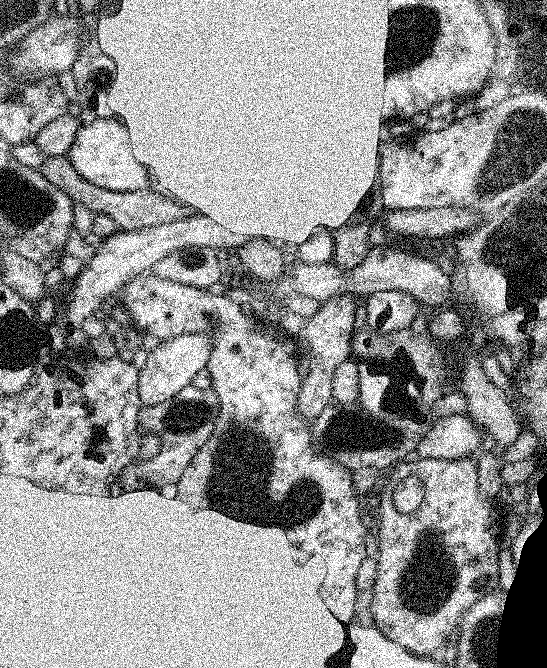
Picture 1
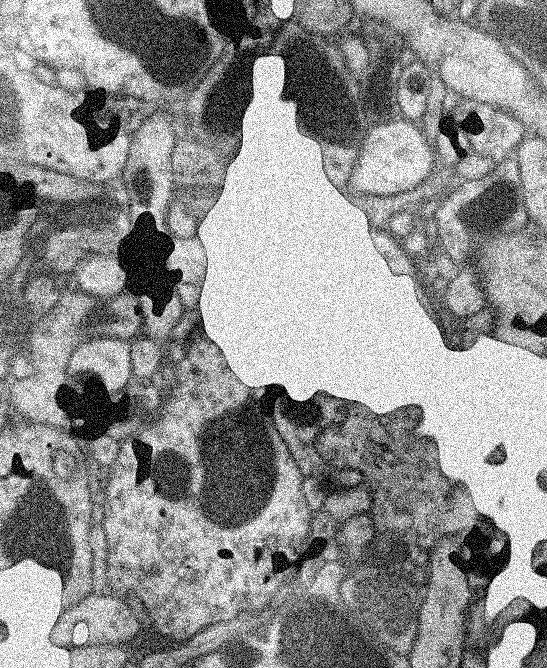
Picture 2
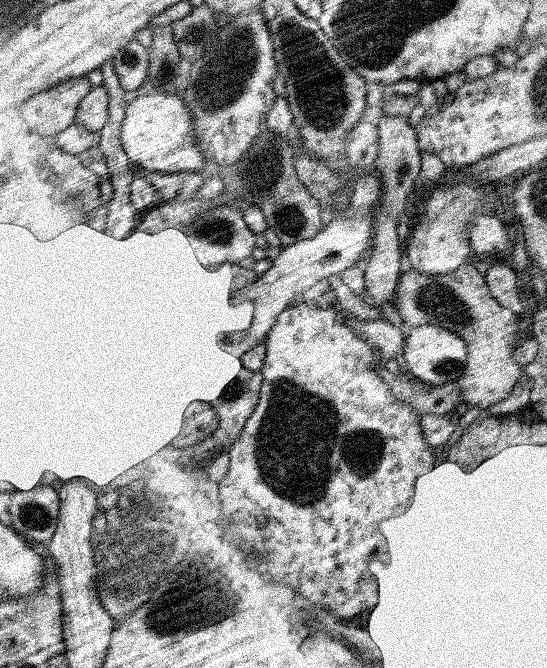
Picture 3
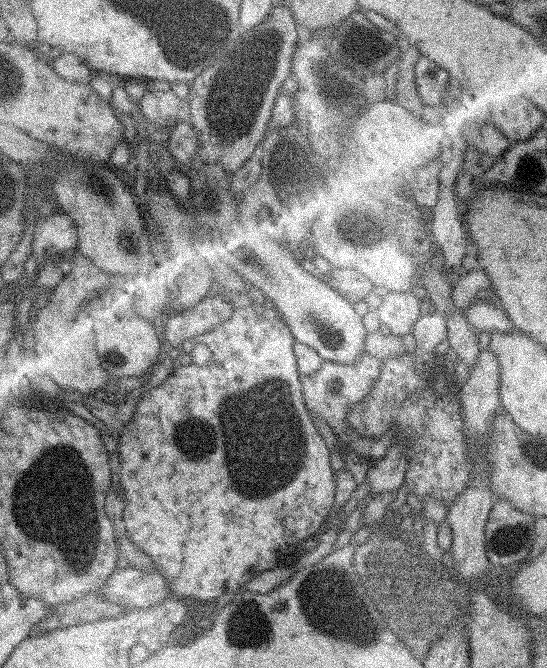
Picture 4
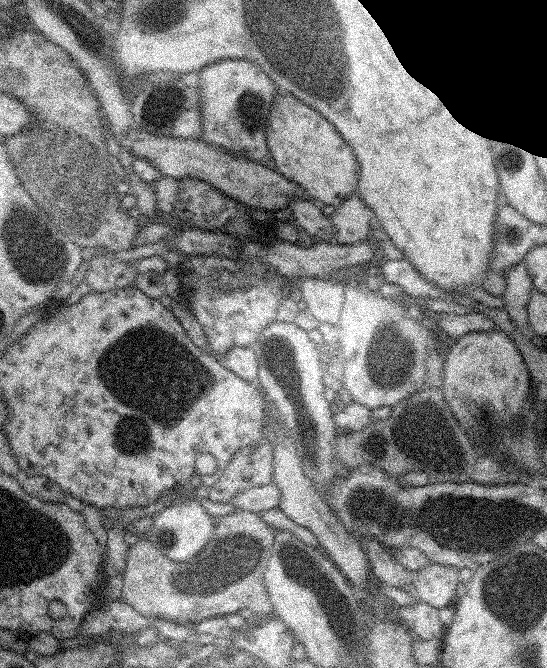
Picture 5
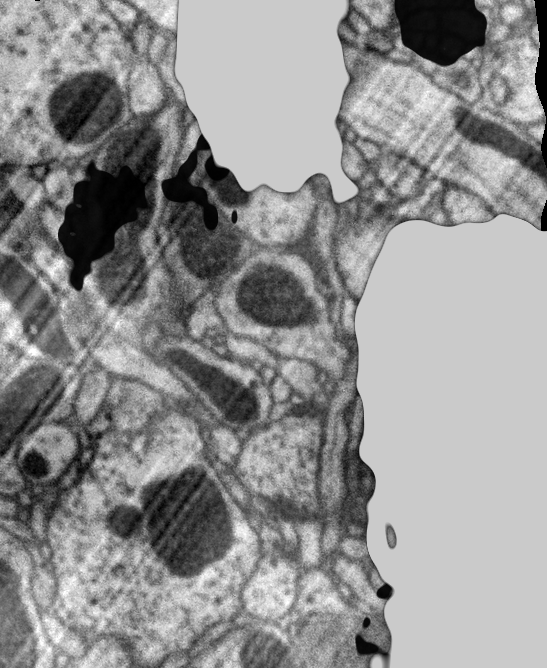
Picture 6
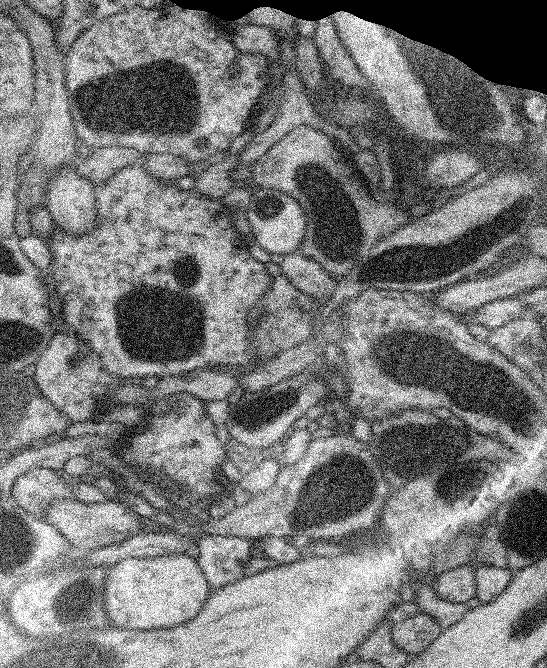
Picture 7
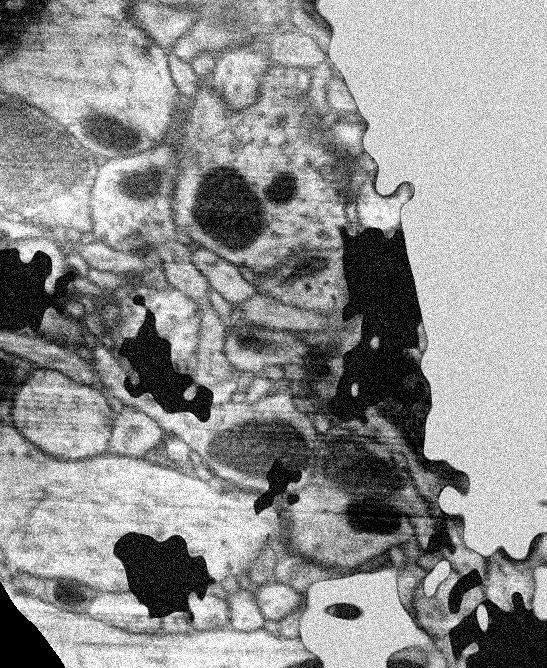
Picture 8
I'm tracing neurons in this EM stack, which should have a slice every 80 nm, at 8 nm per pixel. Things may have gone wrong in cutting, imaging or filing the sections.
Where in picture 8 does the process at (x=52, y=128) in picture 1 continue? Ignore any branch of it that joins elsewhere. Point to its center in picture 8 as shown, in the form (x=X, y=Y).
(x=275, y=600)

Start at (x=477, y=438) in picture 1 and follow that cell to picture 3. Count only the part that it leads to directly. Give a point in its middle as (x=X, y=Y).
(x=459, y=301)

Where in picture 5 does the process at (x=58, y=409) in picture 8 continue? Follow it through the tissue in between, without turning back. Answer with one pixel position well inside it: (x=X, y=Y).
(x=305, y=147)

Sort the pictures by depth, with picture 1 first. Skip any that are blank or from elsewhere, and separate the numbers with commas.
1, 2, 3, 4, 5, 6, 7, 8

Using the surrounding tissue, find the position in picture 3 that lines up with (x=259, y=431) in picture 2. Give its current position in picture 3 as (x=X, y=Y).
(x=276, y=411)

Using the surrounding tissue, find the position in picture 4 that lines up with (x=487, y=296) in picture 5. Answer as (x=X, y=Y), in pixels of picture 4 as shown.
(x=464, y=161)

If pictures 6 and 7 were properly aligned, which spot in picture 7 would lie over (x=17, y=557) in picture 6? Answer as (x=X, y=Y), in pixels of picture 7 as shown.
(x=193, y=153)

